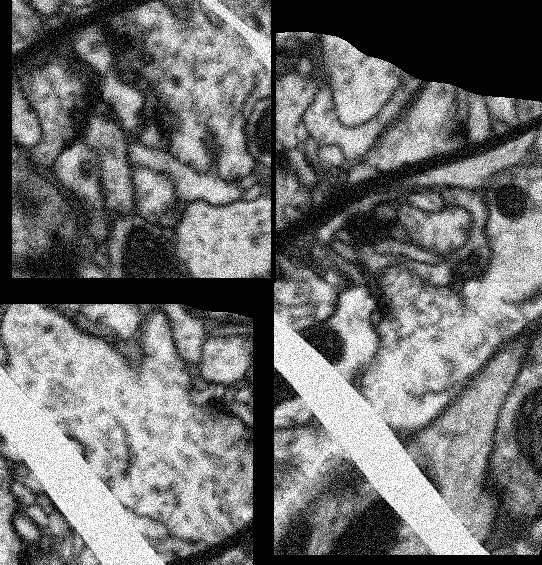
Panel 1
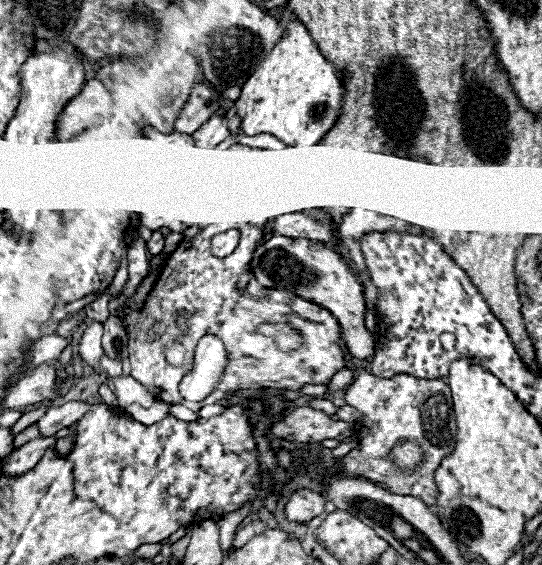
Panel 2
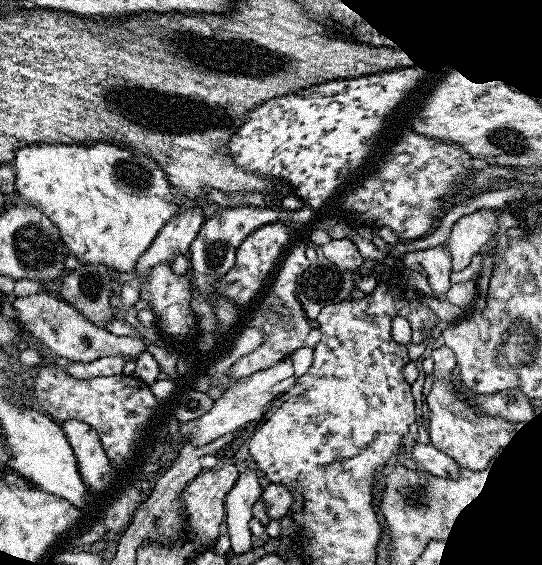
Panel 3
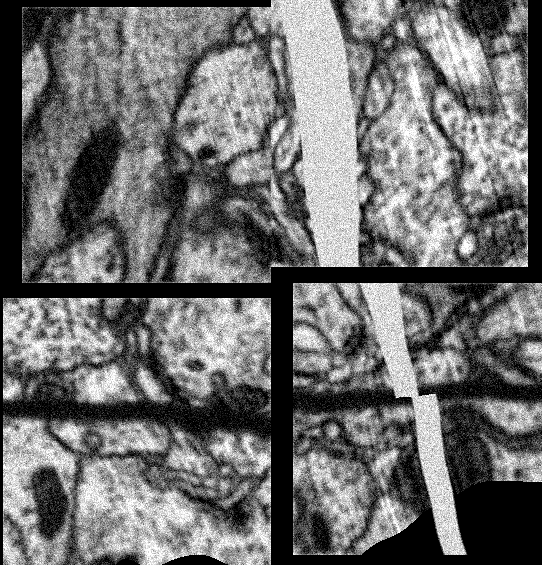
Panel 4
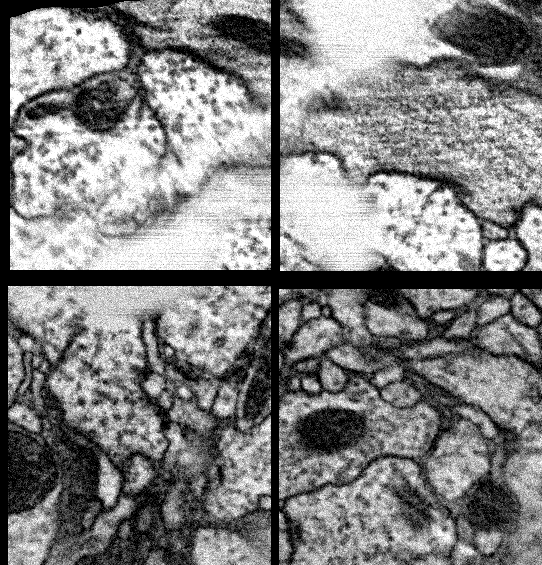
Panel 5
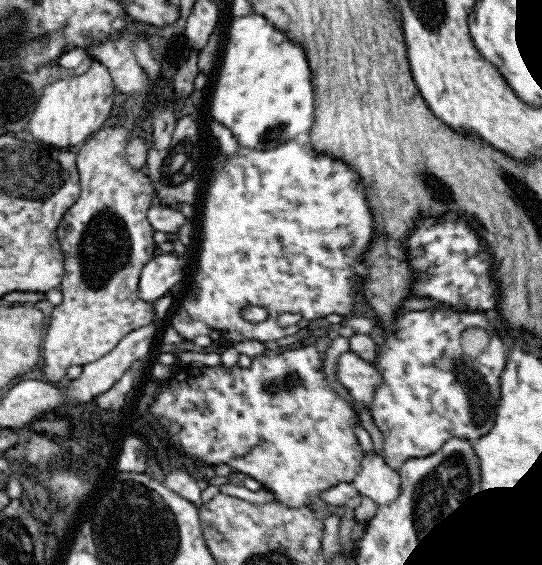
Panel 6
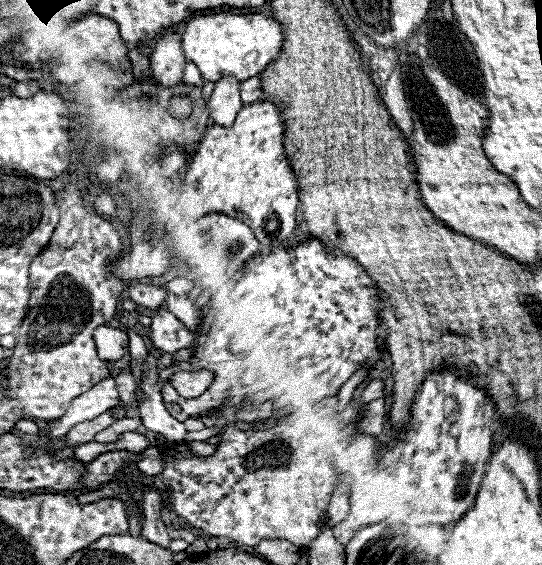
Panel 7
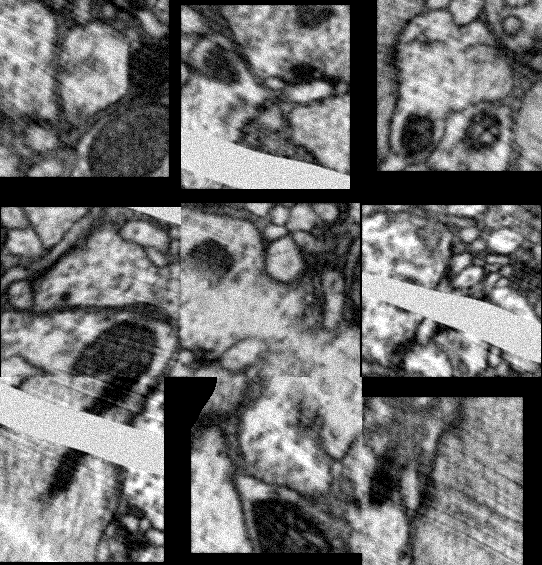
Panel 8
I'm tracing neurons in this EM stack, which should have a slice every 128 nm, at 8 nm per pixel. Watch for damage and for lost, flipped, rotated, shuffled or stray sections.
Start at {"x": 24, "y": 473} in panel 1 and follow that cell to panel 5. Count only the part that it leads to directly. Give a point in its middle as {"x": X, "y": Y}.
{"x": 138, "y": 471}

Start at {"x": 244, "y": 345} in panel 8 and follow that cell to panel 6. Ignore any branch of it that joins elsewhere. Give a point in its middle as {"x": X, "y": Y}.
{"x": 337, "y": 496}

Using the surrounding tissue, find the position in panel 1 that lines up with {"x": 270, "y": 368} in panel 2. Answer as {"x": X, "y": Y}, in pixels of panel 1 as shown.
{"x": 293, "y": 277}

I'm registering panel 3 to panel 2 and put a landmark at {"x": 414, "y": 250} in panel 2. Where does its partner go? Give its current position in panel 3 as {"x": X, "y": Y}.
{"x": 254, "y": 119}

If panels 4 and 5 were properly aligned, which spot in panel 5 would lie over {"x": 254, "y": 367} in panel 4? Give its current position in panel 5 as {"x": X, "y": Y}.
{"x": 198, "y": 305}

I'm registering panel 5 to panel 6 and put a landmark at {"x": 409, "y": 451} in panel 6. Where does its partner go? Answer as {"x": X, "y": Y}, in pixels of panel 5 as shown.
{"x": 18, "y": 186}

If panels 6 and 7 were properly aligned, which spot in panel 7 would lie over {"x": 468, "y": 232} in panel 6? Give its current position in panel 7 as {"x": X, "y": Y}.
{"x": 457, "y": 300}

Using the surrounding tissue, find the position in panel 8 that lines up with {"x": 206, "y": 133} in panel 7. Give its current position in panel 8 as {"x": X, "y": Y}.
{"x": 488, "y": 19}

